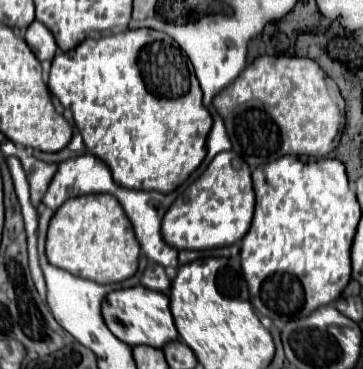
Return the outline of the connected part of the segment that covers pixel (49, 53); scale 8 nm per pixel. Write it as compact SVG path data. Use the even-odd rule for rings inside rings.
M32 21L32 25L26 29L26 43L28 47L32 49L32 53L44 61L44 59L52 59L54 53L56 53L56 43L54 43L54 37L50 35L48 27L38 23L38 21Z

